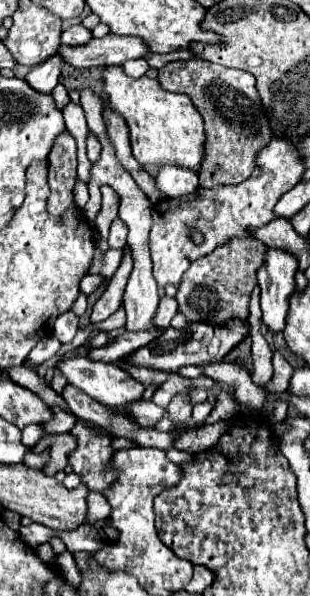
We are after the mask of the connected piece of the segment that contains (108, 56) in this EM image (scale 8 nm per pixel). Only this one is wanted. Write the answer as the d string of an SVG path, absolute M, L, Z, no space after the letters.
M108 33L102 39L92 39L92 43L80 47L62 45L58 53L74 67L88 69L88 67L108 67L108 65L122 65L130 59L144 59L152 51L140 43L140 39L130 35L114 35Z

